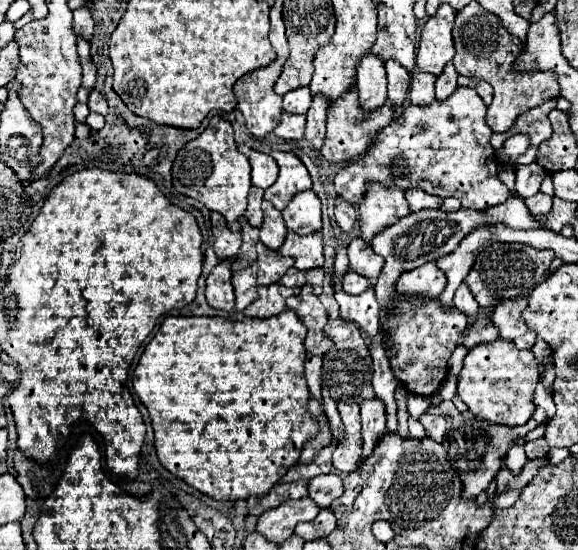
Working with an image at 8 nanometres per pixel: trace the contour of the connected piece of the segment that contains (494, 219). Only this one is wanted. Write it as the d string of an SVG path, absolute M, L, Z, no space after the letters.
M501 167L499 169L499 177L503 179L503 183L509 187L511 195L505 203L501 205L493 205L493 207L487 207L483 211L477 211L477 209L459 209L455 213L445 213L441 209L421 209L421 211L415 211L415 213L409 213L405 219L401 219L401 223L395 223L393 227L387 227L381 235L377 235L377 239L373 239L371 247L377 255L381 255L385 259L385 265L381 269L381 275L375 283L375 297L381 305L381 323L385 323L391 313L393 313L393 303L395 303L395 283L397 279L401 277L401 273L405 271L411 271L427 261L435 261L443 255L449 255L451 251L457 249L459 241L471 233L473 229L479 229L479 227L491 227L491 225L507 225L511 229L521 229L521 231L527 231L527 229L543 229L545 225L535 219L529 209L525 207L525 201L515 193L515 171L509 171L509 167Z

